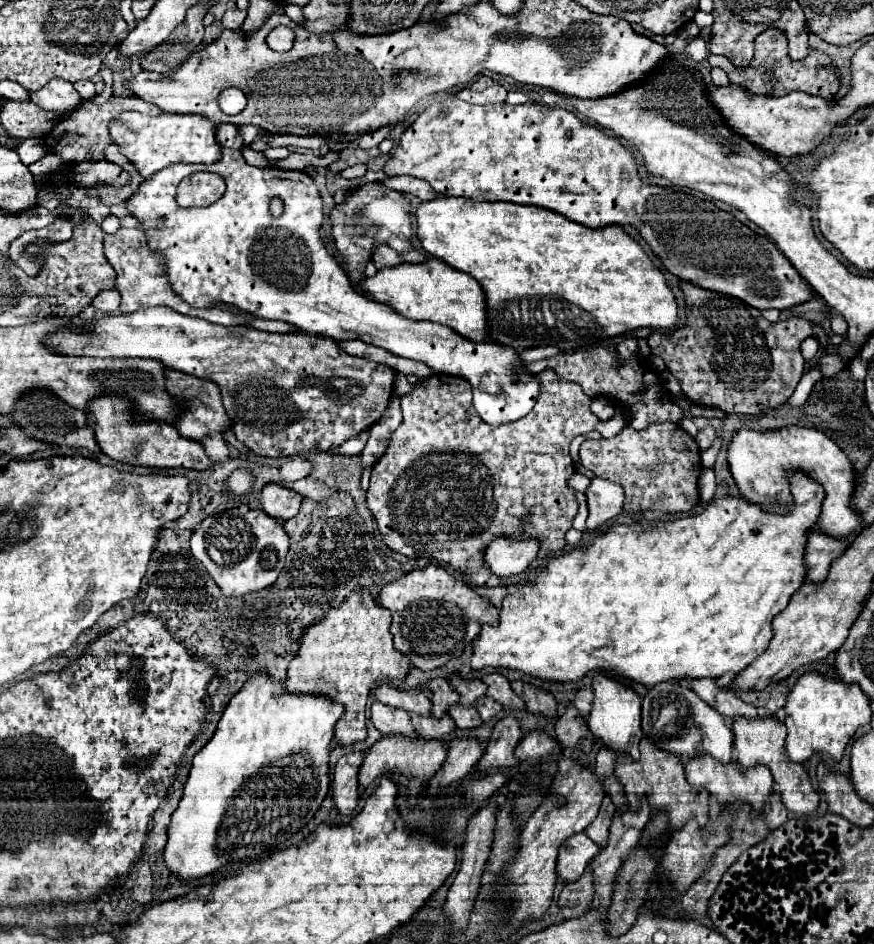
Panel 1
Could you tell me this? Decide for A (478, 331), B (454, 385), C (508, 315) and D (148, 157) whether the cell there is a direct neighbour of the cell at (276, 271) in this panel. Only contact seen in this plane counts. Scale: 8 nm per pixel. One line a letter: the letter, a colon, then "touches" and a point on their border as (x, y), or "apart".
A: touches (423, 319)
B: touches (478, 413)
C: touches (504, 344)
D: touches (186, 163)

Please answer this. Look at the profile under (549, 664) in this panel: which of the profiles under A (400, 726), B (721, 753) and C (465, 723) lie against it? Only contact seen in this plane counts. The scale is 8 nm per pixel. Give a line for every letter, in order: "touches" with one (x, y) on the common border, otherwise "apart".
A: apart
B: touches (663, 682)
C: apart

